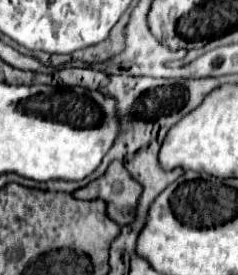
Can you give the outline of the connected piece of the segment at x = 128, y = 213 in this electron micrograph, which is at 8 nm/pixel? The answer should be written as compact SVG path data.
M114 160L100 178L92 180L84 188L74 190L72 196L80 200L104 200L108 218L122 226L132 222L134 218L136 202L140 196L140 184L128 174L128 170L124 170L124 164L120 160Z

